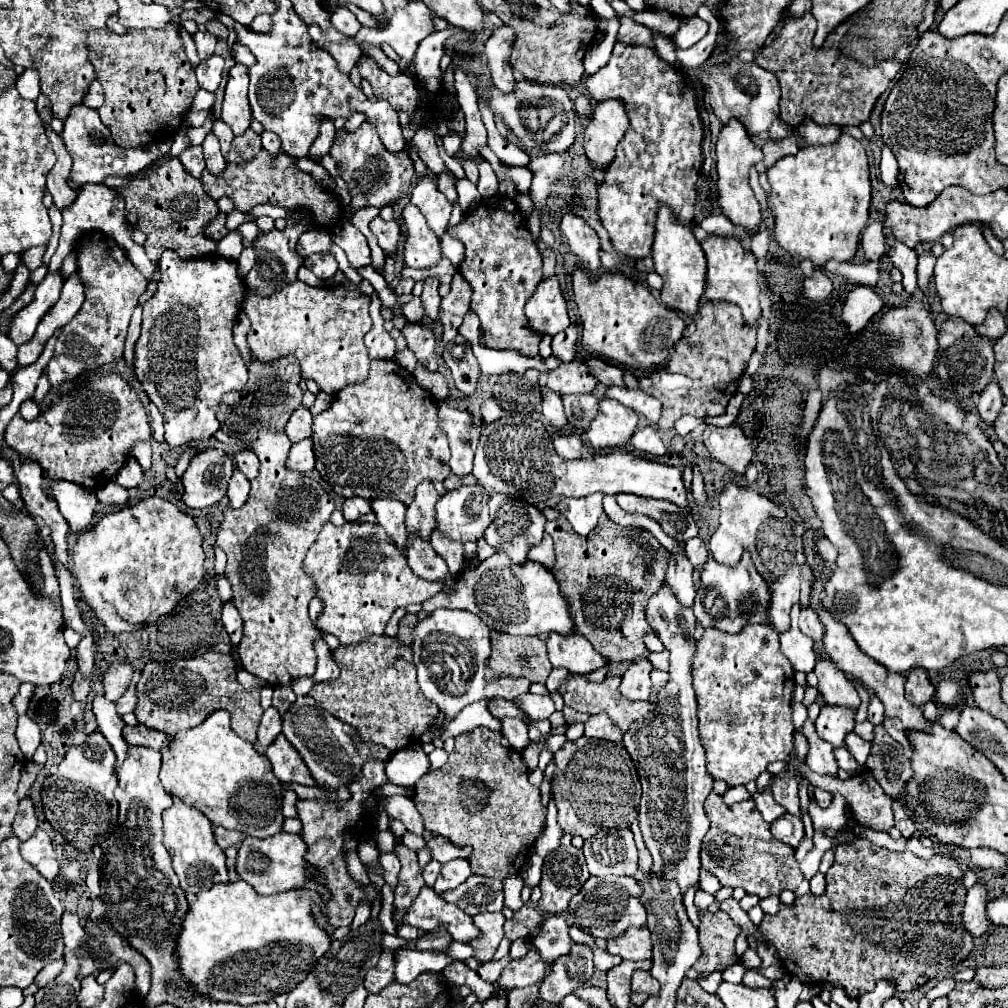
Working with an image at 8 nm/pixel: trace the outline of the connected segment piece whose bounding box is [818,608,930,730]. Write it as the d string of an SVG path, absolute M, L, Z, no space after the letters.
M820 608L818 614L820 614L820 620L822 620L824 626L826 626L824 650L826 650L826 654L832 658L832 662L836 664L836 668L842 670L846 676L852 676L852 678L854 678L856 682L860 682L862 686L874 690L874 694L876 694L876 696L882 700L882 704L884 704L884 714L886 714L886 716L896 716L896 718L900 718L902 724L904 724L908 730L928 730L930 724L928 724L926 718L922 716L922 708L912 706L908 700L904 700L904 682L906 682L906 678L900 676L900 674L888 674L888 670L886 670L882 664L874 662L874 660L868 658L864 652L860 652L858 644L850 638L848 628L846 628L842 622L834 620L832 614L828 614L824 608Z

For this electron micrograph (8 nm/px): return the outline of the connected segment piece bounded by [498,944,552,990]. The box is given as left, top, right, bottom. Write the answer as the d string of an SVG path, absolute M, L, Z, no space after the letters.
M532 944L524 958L512 960L508 964L508 968L498 978L498 984L506 990L540 984L542 978L546 978L550 974L550 968L552 968L552 962L544 962L540 958L540 952L536 952L536 948Z

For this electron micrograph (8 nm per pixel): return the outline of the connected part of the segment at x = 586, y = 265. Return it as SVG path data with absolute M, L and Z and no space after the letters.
M566 214L560 222L562 234L568 238L570 250L580 258L582 268L590 274L598 272L600 268L600 238L598 234L586 224L584 218Z

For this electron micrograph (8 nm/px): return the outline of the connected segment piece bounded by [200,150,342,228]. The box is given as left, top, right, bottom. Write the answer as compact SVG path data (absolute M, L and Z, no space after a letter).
M260 150L260 154L252 162L228 164L226 170L218 176L204 170L200 180L208 196L212 196L214 200L218 200L220 196L228 196L234 200L234 206L240 212L248 212L256 204L274 204L274 206L290 208L294 212L304 210L312 216L312 224L318 228L332 228L342 218L340 200L332 192L328 192L322 184L318 184L308 172L302 172L300 168L296 168L296 158L284 152L272 158L272 154L268 154L266 150Z

